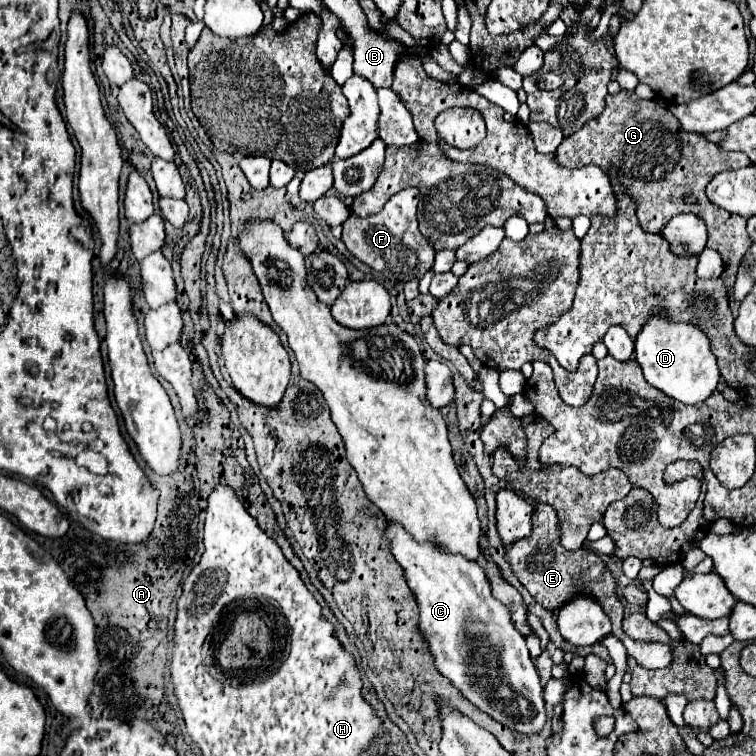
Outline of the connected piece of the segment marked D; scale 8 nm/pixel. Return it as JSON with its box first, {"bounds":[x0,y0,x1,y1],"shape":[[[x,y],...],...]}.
{"bounds":[636,309,720,405],"shape":[[[662,309],[640,329],[636,337],[636,361],[640,363],[644,377],[652,387],[686,405],[696,405],[708,399],[720,381],[720,369],[710,349],[710,339],[700,325],[666,319]]]}

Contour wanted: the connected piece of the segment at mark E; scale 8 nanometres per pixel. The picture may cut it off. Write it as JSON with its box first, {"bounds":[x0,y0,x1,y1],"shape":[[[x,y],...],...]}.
{"bounds":[506,505,672,669],"shape":[[[536,505],[532,525],[534,525],[532,535],[508,547],[506,559],[510,561],[514,575],[530,591],[534,601],[554,611],[558,609],[558,605],[562,605],[562,601],[568,601],[568,597],[574,597],[578,589],[586,589],[586,593],[594,593],[598,601],[602,601],[602,609],[606,609],[606,615],[612,619],[612,633],[622,641],[628,653],[638,661],[638,665],[646,669],[666,667],[672,661],[668,645],[642,643],[642,641],[630,639],[622,629],[624,603],[616,595],[616,577],[610,573],[610,569],[608,569],[608,581],[600,581],[606,573],[606,563],[602,561],[602,557],[588,549],[578,549],[578,551],[564,549],[560,543],[560,521],[558,521],[556,511],[550,505]]]}

